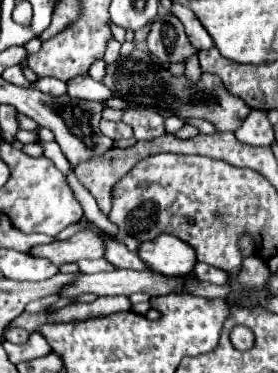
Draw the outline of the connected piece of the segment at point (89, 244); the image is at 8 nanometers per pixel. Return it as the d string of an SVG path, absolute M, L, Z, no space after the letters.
M87 228L75 236L71 236L69 240L61 240L61 242L51 242L47 246L35 246L29 250L29 254L33 256L45 256L49 258L53 264L61 266L65 262L77 262L81 258L101 258L105 256L105 240L95 234L95 230Z

